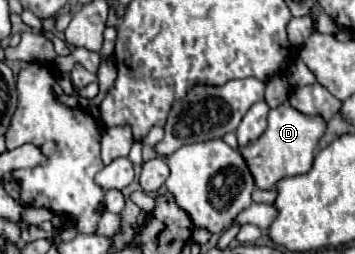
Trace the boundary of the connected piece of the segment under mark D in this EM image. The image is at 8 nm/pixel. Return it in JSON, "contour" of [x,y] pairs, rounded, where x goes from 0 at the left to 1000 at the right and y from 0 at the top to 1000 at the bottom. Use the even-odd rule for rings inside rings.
{"contour":[[[789,413],[783,429],[766,429],[755,453],[755,500],[749,516],[693,579],[670,579],[676,610],[687,618],[715,720],[727,744],[766,752],[777,720],[817,689],[851,689],[868,681],[885,626],[885,587],[896,571],[896,547],[907,539],[918,508],[918,476],[901,461],[868,461],[845,437],[834,437],[817,413]]]}

